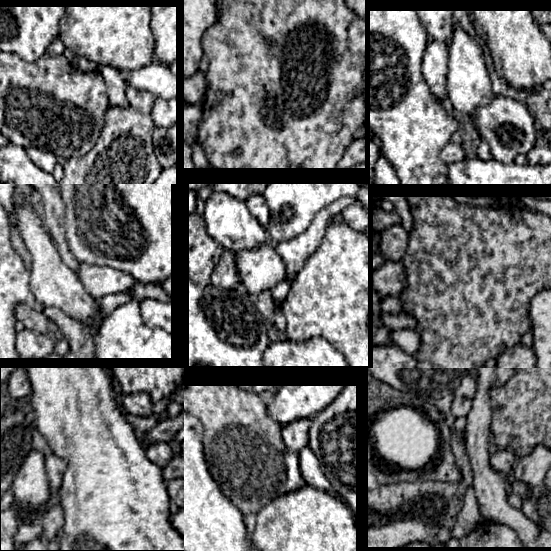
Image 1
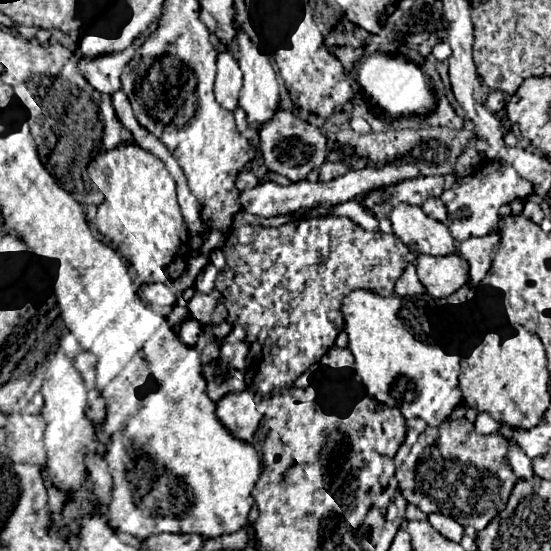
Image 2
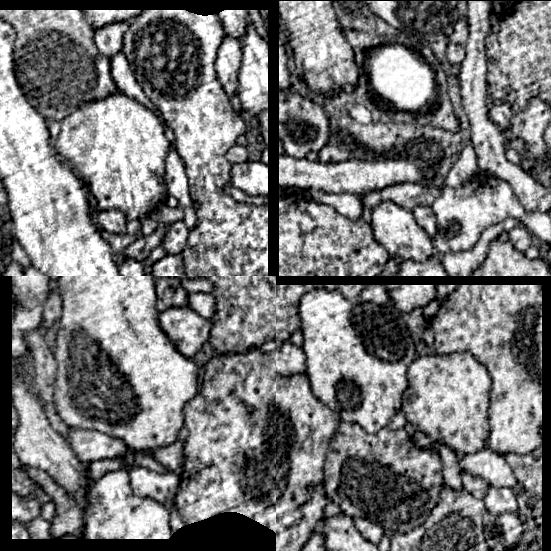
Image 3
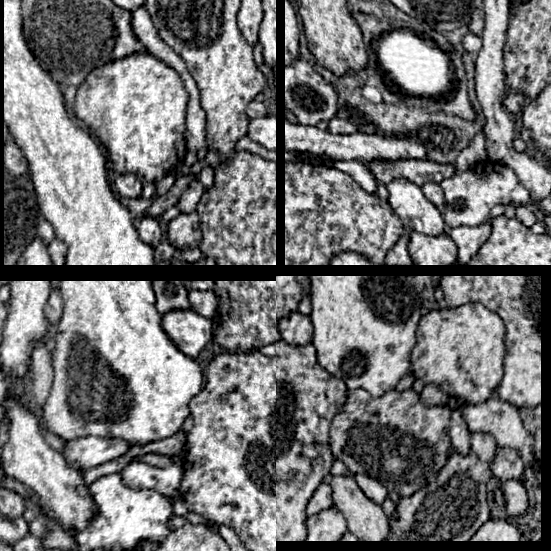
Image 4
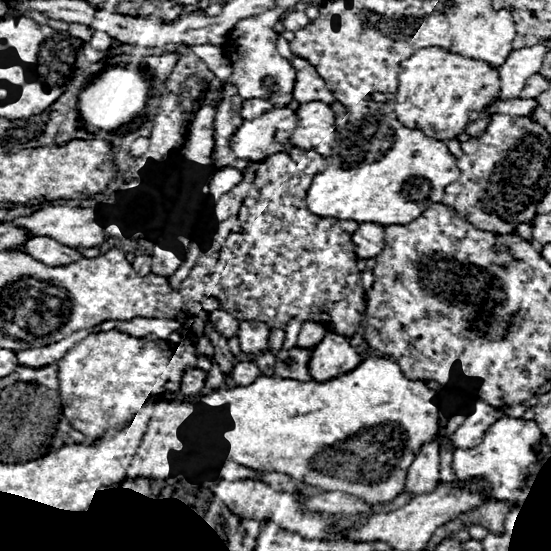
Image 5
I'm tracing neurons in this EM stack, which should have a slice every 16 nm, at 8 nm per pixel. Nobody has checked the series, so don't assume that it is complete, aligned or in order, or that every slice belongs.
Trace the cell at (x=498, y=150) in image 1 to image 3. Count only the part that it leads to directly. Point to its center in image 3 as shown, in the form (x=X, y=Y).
(x=304, y=127)

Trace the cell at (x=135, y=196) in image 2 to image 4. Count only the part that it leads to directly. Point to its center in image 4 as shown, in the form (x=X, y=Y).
(x=137, y=105)

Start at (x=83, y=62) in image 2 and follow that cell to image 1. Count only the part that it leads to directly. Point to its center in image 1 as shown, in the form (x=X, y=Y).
(x=297, y=436)

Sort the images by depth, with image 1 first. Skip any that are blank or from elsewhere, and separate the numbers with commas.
1, 3, 5, 4, 2

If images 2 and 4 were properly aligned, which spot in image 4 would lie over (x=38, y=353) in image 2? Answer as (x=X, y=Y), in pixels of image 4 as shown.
(x=15, y=236)

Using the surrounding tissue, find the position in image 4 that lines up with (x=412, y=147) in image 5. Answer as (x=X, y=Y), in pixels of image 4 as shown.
(x=396, y=343)

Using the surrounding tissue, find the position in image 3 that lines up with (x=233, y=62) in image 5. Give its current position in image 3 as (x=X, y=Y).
(x=464, y=187)

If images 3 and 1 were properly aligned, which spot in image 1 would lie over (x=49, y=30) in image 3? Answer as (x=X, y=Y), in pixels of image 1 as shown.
(x=235, y=423)

